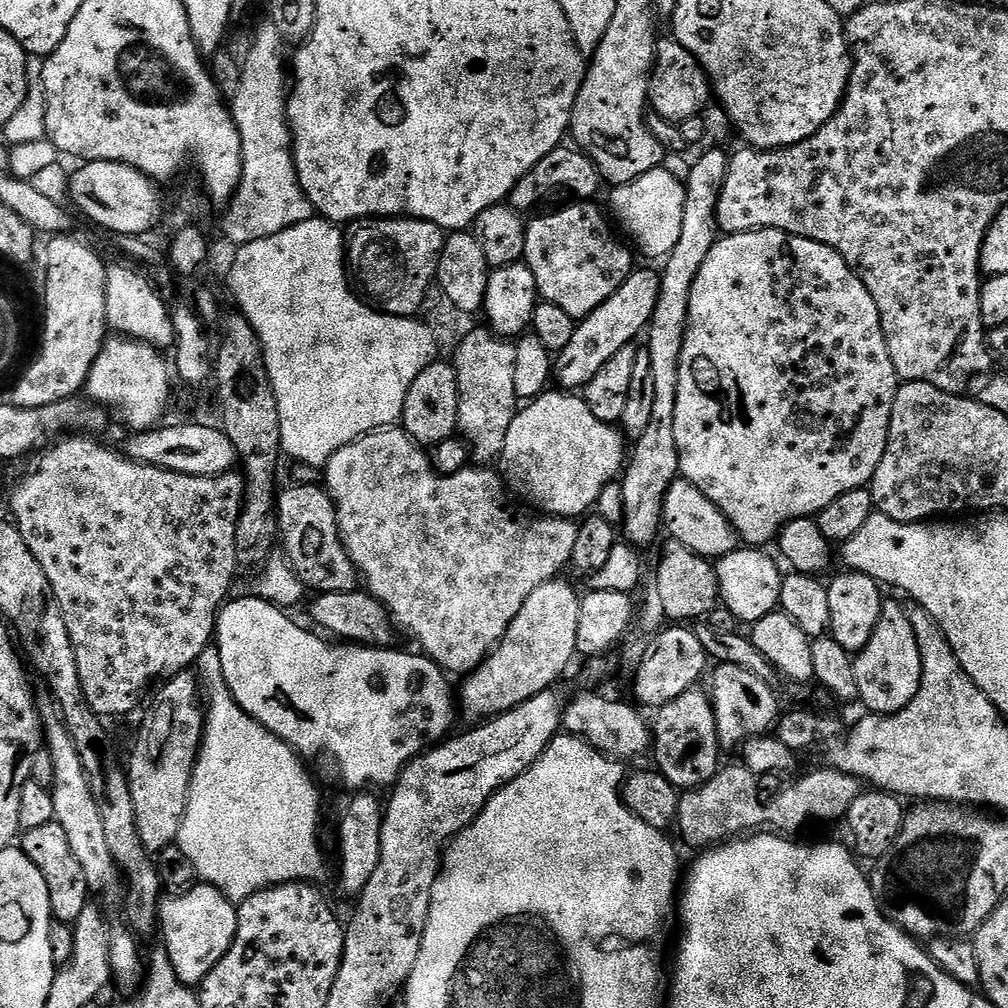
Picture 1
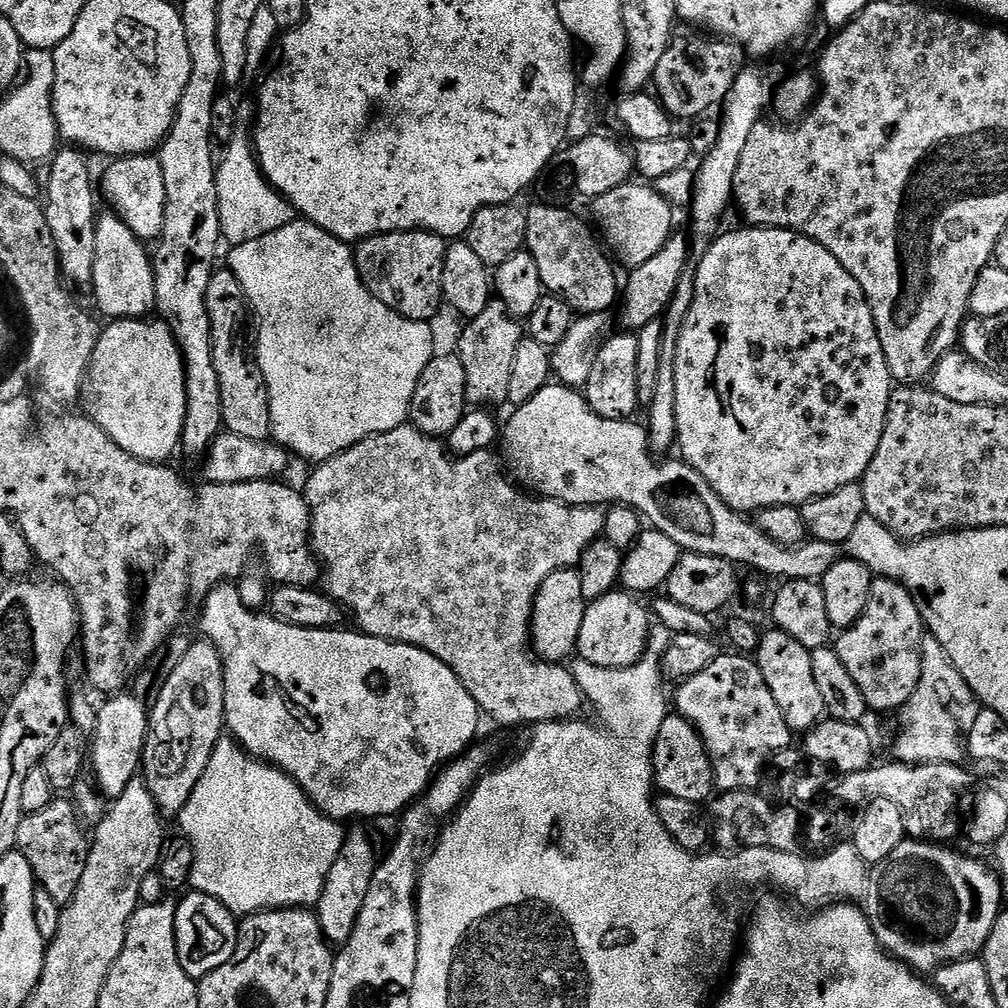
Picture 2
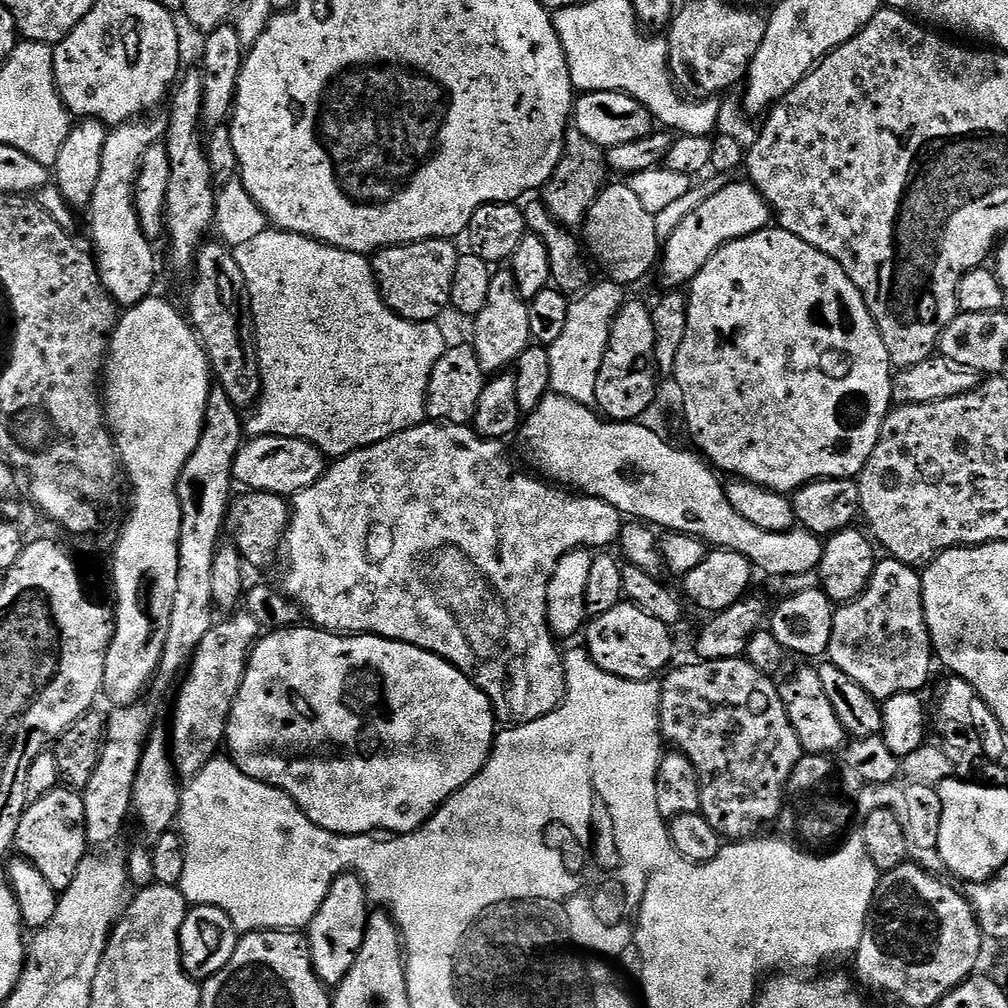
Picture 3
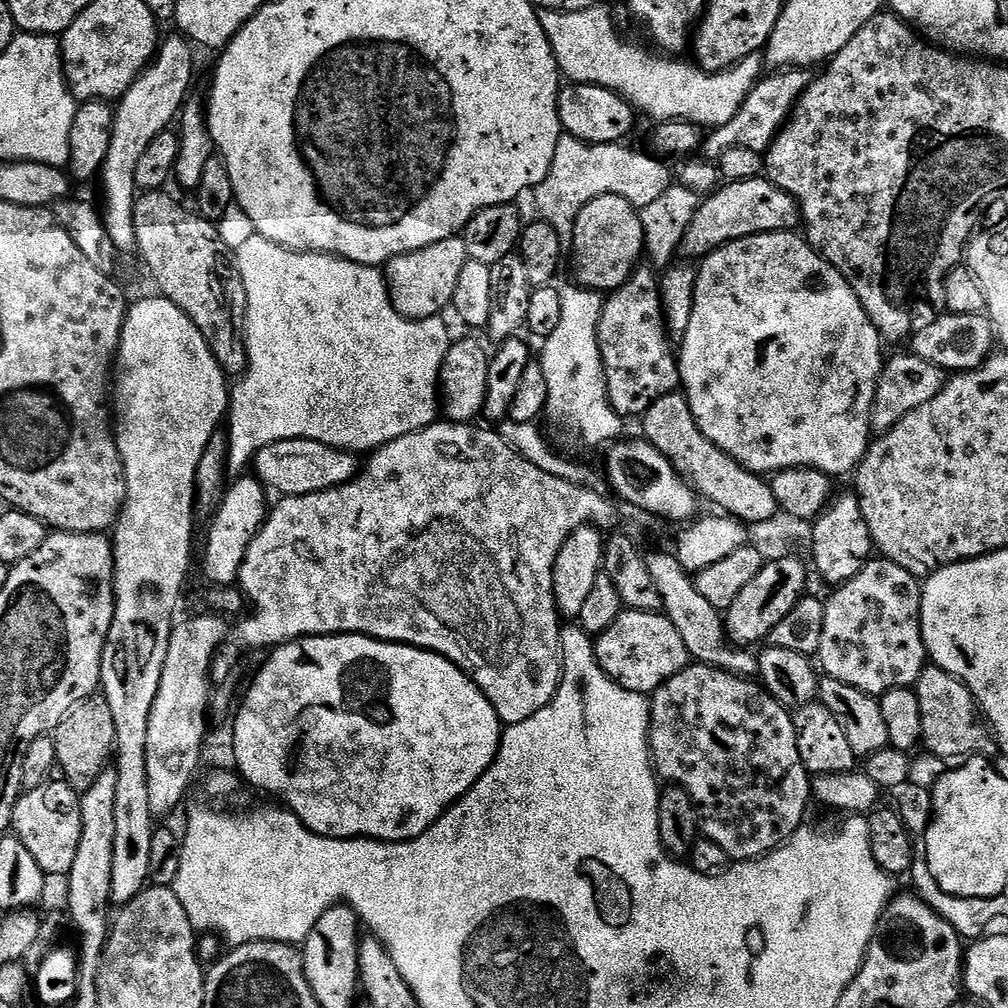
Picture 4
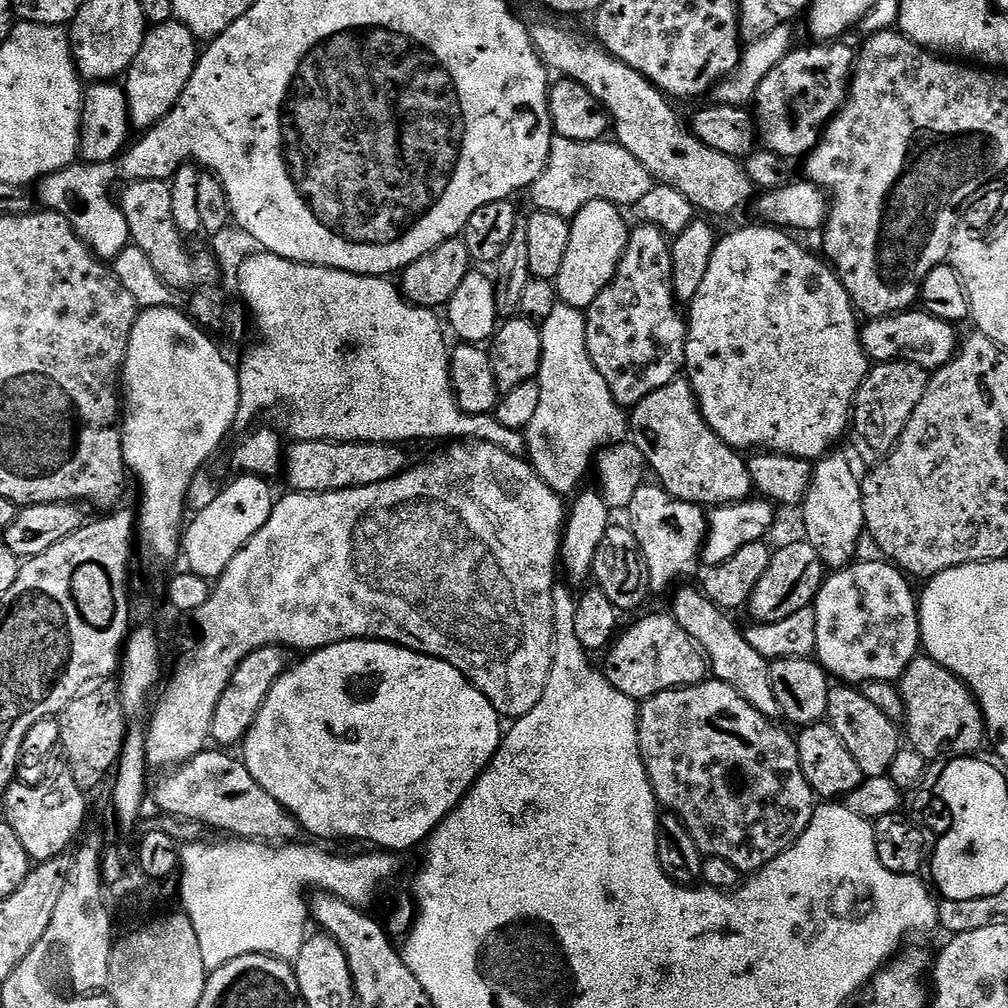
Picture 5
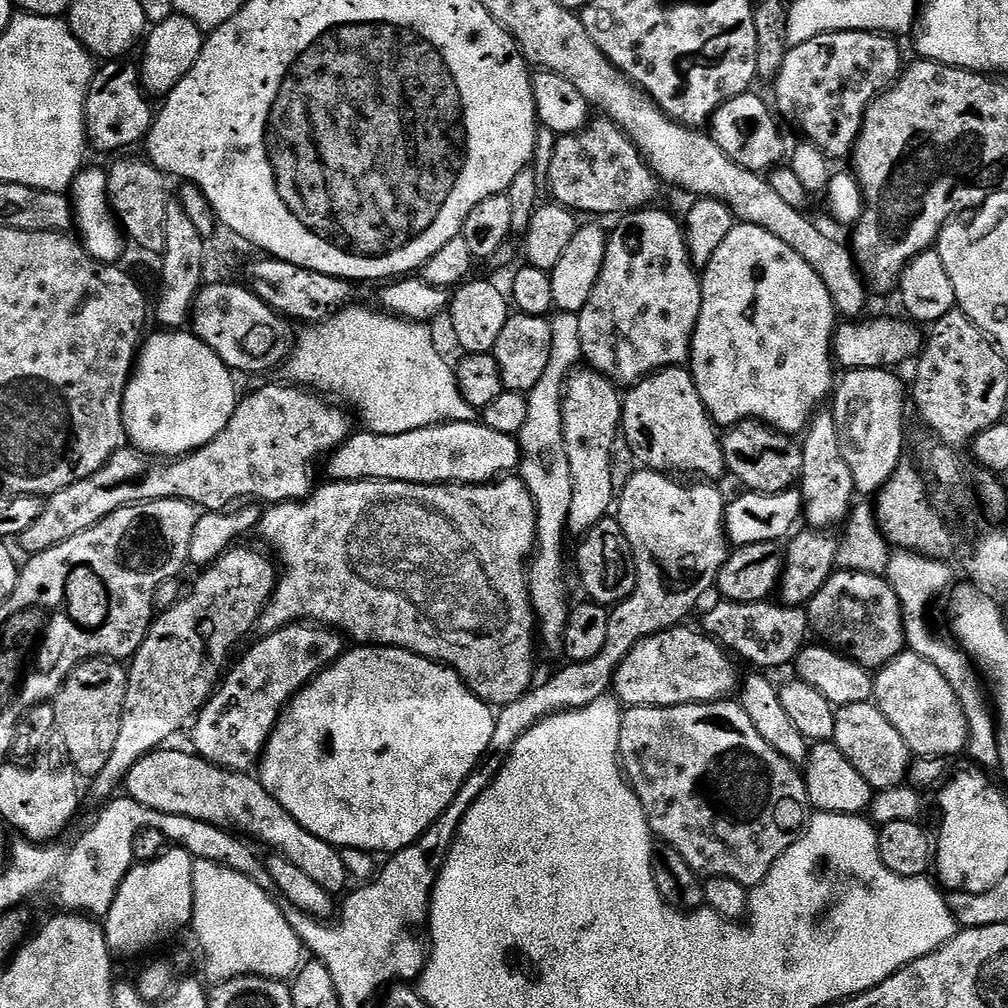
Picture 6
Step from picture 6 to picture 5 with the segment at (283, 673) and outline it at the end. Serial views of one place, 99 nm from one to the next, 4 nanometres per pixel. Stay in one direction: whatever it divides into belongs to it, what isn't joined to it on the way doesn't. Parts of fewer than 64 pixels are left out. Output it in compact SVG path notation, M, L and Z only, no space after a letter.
M266 646L246 654L242 662L234 670L226 690L222 690L222 698L218 698L218 710L214 710L212 723L212 740L217 745L239 745L244 735L252 729L252 723L258 718L258 710L262 710L262 702L266 702L266 694L278 682L278 678L290 667L289 653L280 646Z

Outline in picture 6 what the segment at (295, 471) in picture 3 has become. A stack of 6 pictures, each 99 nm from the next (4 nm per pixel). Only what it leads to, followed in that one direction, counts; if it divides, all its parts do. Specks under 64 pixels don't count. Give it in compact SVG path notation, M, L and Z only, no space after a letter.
M483 422L435 424L410 434L357 431L327 457L333 481L397 480L411 484L486 484L515 473L520 467L520 441L498 434Z

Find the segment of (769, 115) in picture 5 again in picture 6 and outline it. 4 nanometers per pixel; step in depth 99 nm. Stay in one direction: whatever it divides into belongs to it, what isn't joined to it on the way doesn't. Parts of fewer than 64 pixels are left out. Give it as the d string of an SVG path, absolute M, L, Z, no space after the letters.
M846 30L827 32L789 47L774 81L775 111L785 121L793 120L826 157L847 161L860 137L866 110L900 77L900 48L892 40L882 32Z

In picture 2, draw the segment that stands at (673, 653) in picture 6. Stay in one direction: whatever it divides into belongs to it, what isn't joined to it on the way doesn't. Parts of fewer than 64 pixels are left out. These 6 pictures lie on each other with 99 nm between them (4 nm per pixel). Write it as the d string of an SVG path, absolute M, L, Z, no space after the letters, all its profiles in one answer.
M613 590L587 605L575 649L579 659L607 668L625 668L640 661L648 648L650 612L636 600L639 599L627 590Z

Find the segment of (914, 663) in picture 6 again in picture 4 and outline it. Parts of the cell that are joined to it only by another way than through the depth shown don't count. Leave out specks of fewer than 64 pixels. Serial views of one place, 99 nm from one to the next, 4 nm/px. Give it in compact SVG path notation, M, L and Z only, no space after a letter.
M926 666L916 679L914 691L922 716L921 741L929 753L945 762L960 762L985 751L983 748L987 746L988 740L990 744L989 725L979 704L961 680L954 678L946 670Z

